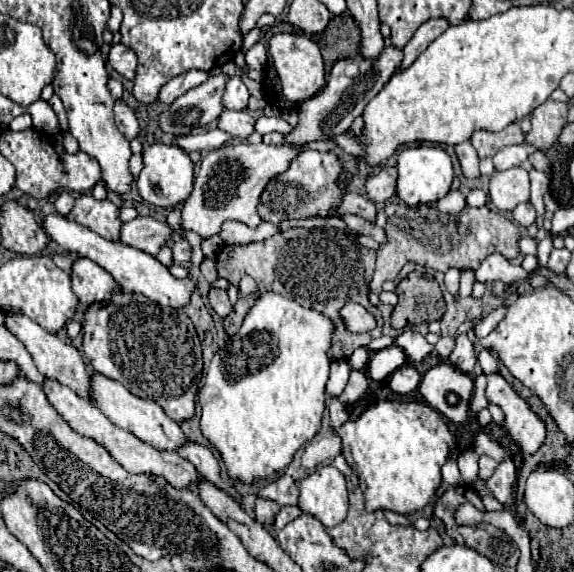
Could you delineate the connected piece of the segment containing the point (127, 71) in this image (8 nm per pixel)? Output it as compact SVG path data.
M113 45L113 49L109 51L109 65L119 73L123 75L125 79L133 81L135 77L135 67L137 67L137 55L125 47L125 45Z

